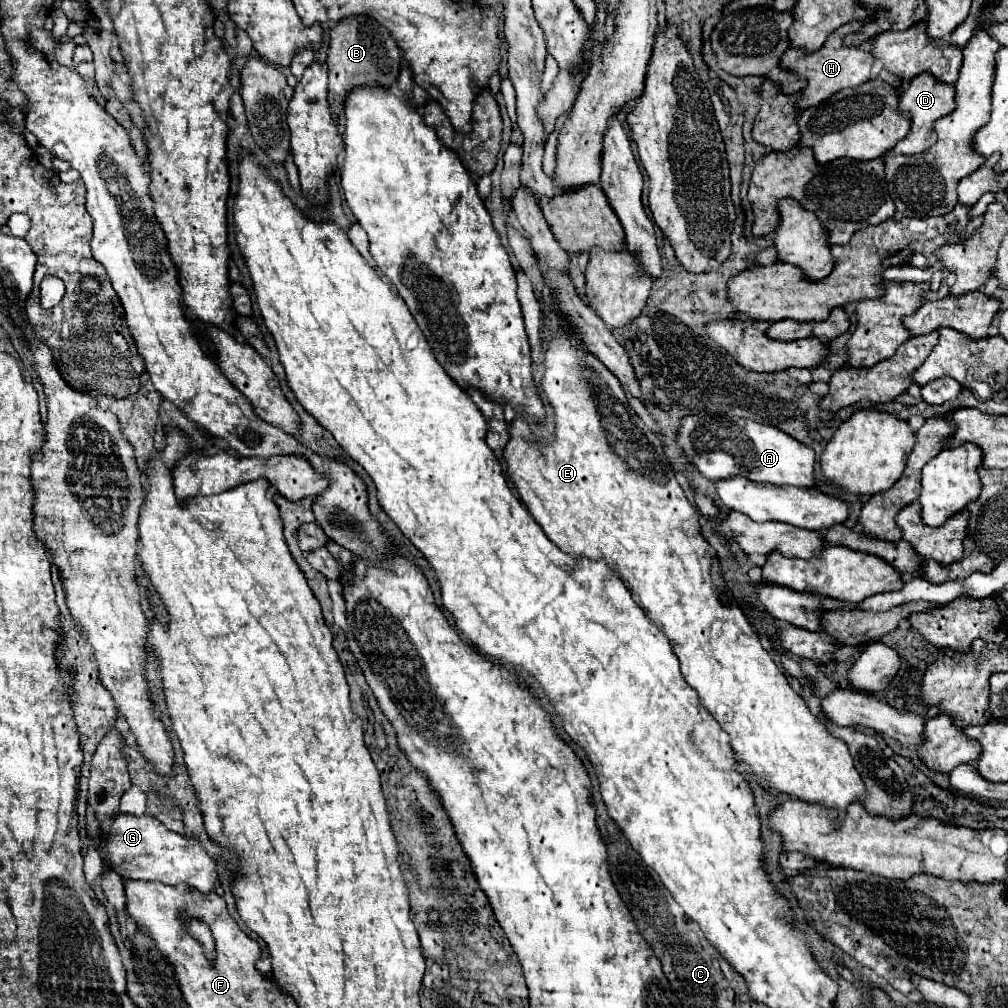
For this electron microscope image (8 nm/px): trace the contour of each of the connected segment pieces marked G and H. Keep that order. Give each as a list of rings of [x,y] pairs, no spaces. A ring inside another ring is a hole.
[[[112,814],[114,822],[104,836],[106,846],[100,846],[100,852],[106,852],[108,868],[116,870],[124,880],[158,880],[162,884],[176,886],[180,882],[196,888],[202,894],[214,890],[218,884],[216,862],[208,856],[200,842],[190,836],[180,836],[168,830],[158,818],[154,816],[132,816],[132,814]]]
[[[852,22],[852,24],[846,24],[842,28],[838,28],[826,42],[820,50],[816,52],[806,52],[802,48],[788,48],[788,52],[782,56],[782,66],[784,70],[792,70],[792,72],[798,72],[798,74],[804,74],[808,78],[808,86],[802,90],[802,98],[798,102],[800,110],[804,108],[810,108],[814,104],[820,104],[822,100],[830,98],[832,94],[836,94],[838,90],[844,90],[844,88],[852,88],[852,86],[858,86],[858,84],[864,84],[868,80],[868,74],[870,74],[870,68],[874,64],[874,56],[870,52],[864,52],[860,48],[848,48],[842,44],[844,36],[846,34],[852,34],[856,32],[860,26],[864,26],[866,22]]]

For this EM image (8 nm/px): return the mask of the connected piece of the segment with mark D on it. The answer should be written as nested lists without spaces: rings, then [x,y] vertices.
[[[920,74],[918,78],[912,78],[910,86],[904,90],[902,100],[900,100],[900,110],[912,118],[912,128],[910,128],[910,134],[904,140],[900,140],[888,154],[912,156],[912,154],[920,154],[928,150],[930,144],[934,144],[934,122],[954,110],[956,106],[954,96],[956,96],[954,86],[946,82],[938,82],[932,74]]]

